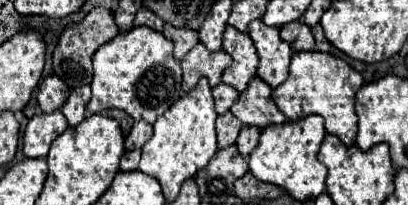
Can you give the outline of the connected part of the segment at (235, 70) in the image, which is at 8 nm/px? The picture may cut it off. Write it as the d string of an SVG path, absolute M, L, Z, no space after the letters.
M228 25L224 31L222 49L232 57L232 65L224 71L222 81L232 85L240 93L246 91L258 67L258 55L254 51L254 43L250 41L248 33L242 33Z

